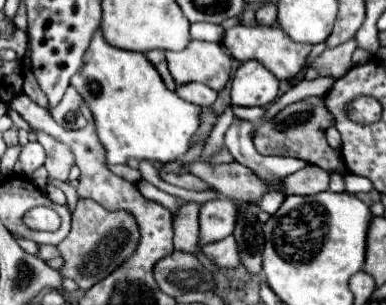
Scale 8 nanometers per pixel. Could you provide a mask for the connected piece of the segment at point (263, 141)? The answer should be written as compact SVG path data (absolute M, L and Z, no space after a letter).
M303 98L295 104L285 106L273 120L267 120L259 124L255 132L255 148L263 156L291 156L291 158L301 158L307 160L327 172L345 168L343 158L337 150L333 150L327 140L325 140L325 130L333 126L335 120L325 108L325 100L317 98L311 104L311 98Z

